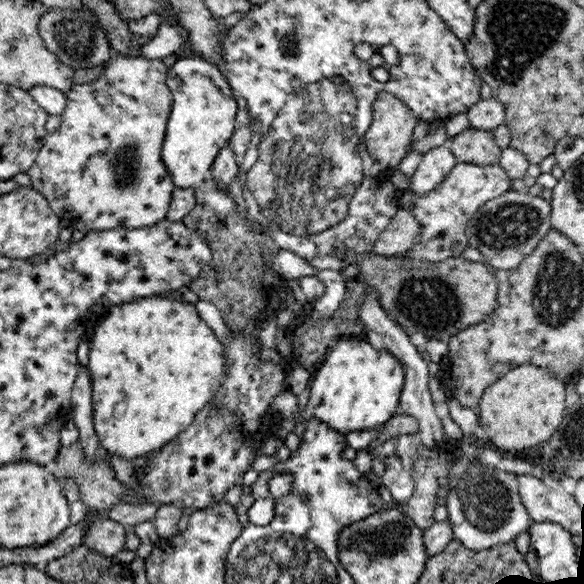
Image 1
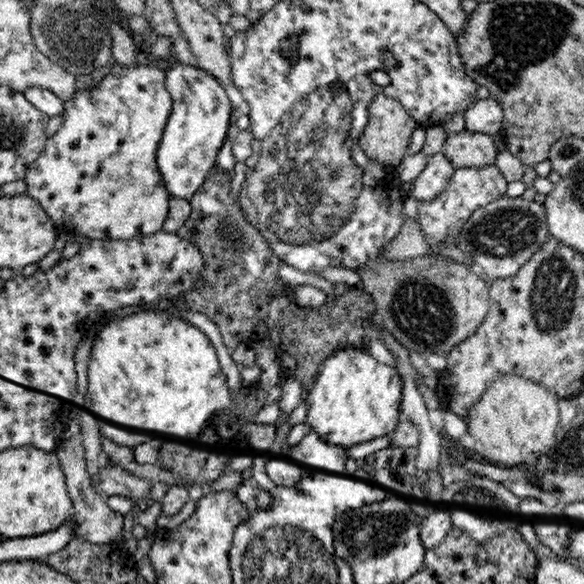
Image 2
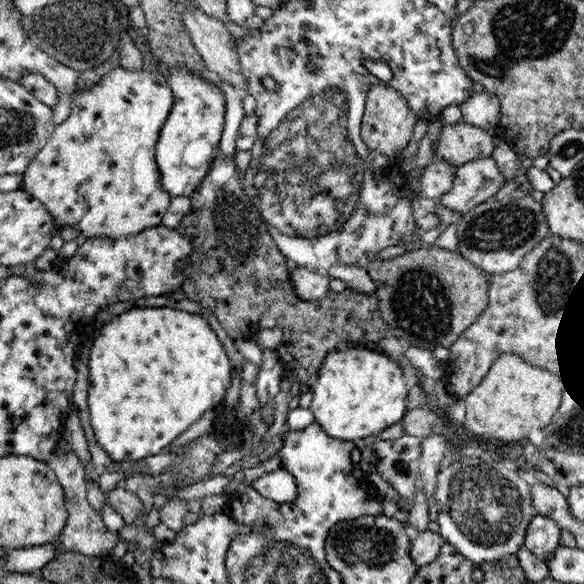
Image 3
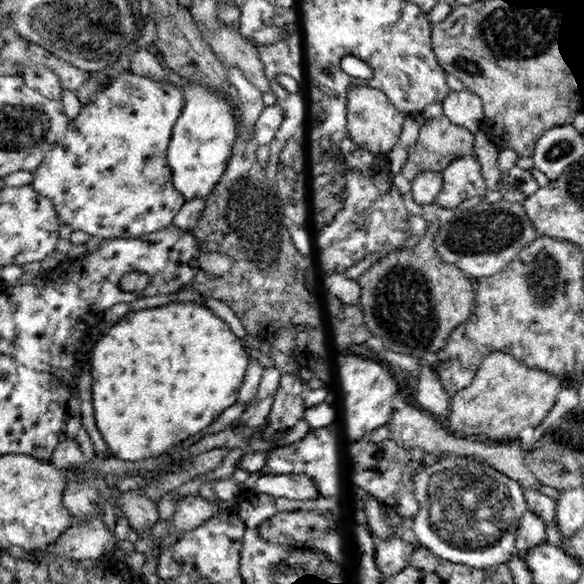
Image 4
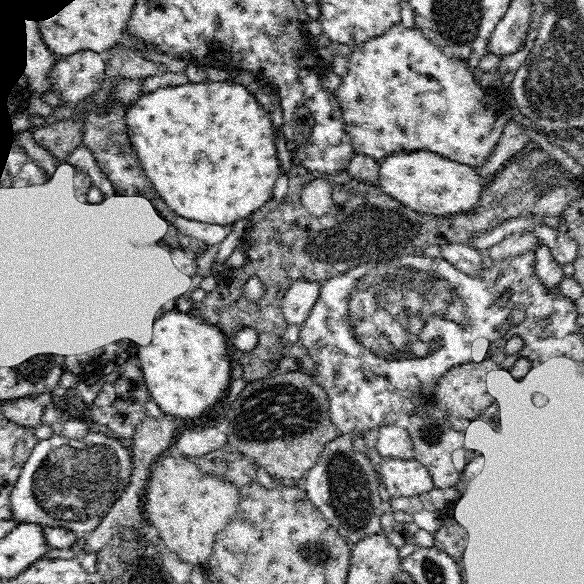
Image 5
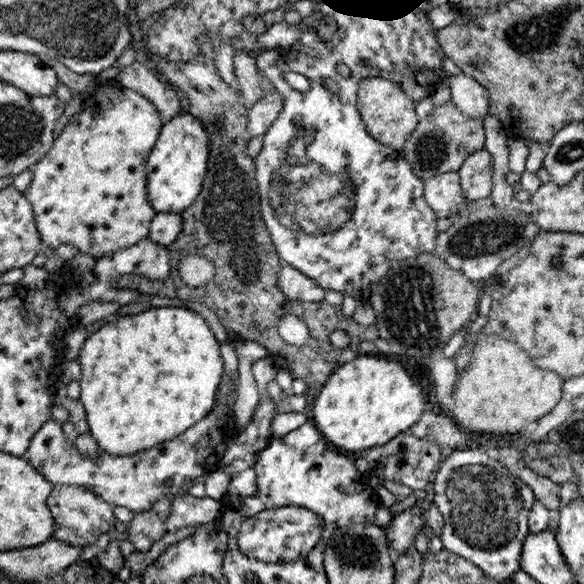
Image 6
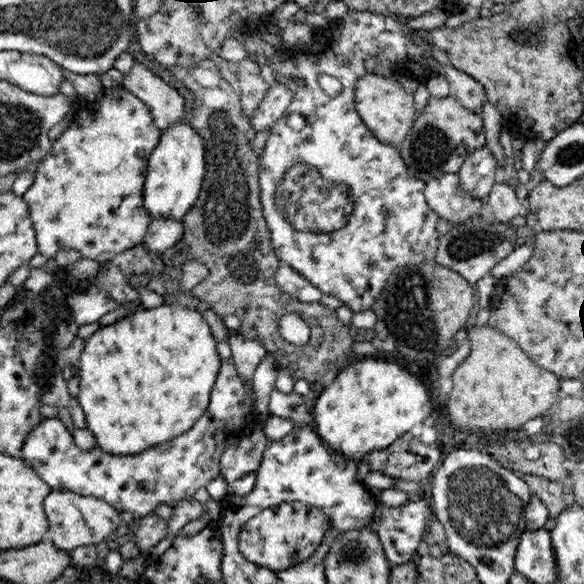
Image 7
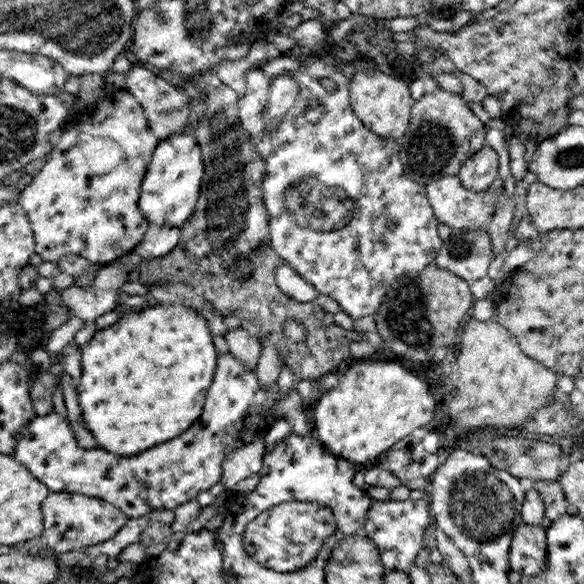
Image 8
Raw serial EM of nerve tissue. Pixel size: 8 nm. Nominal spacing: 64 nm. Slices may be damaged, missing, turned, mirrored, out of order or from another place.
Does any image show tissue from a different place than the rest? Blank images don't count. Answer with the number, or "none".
none

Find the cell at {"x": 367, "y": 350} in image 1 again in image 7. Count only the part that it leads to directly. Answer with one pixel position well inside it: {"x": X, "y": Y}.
{"x": 372, "y": 403}

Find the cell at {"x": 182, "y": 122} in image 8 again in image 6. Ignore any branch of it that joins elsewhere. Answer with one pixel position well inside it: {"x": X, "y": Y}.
{"x": 138, "y": 77}

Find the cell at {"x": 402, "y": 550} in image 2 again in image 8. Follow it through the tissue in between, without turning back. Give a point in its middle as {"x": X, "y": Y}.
{"x": 355, "y": 573}

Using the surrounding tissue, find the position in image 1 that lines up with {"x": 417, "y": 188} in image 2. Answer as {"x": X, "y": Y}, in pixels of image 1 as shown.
{"x": 418, "y": 183}

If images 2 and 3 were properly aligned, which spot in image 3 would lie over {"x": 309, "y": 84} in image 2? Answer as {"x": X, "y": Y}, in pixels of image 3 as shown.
{"x": 310, "y": 79}

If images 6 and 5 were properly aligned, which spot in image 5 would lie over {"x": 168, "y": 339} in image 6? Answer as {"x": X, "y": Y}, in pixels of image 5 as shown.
{"x": 246, "y": 168}

